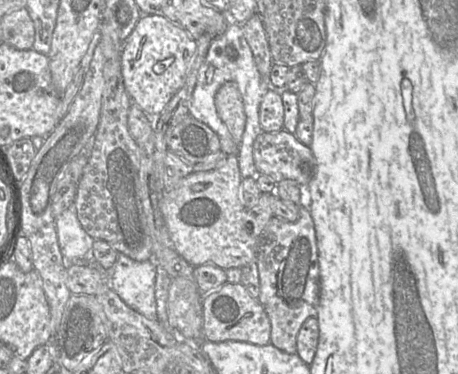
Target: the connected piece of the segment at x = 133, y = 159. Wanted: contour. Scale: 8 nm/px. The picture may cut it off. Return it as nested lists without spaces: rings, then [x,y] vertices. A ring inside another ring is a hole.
[[[120,57],[109,60],[103,74],[105,87],[100,121],[77,186],[74,207],[83,230],[91,238],[105,241],[132,260],[144,262],[151,258],[152,240],[140,197],[140,150],[128,130],[132,101],[124,86]]]

